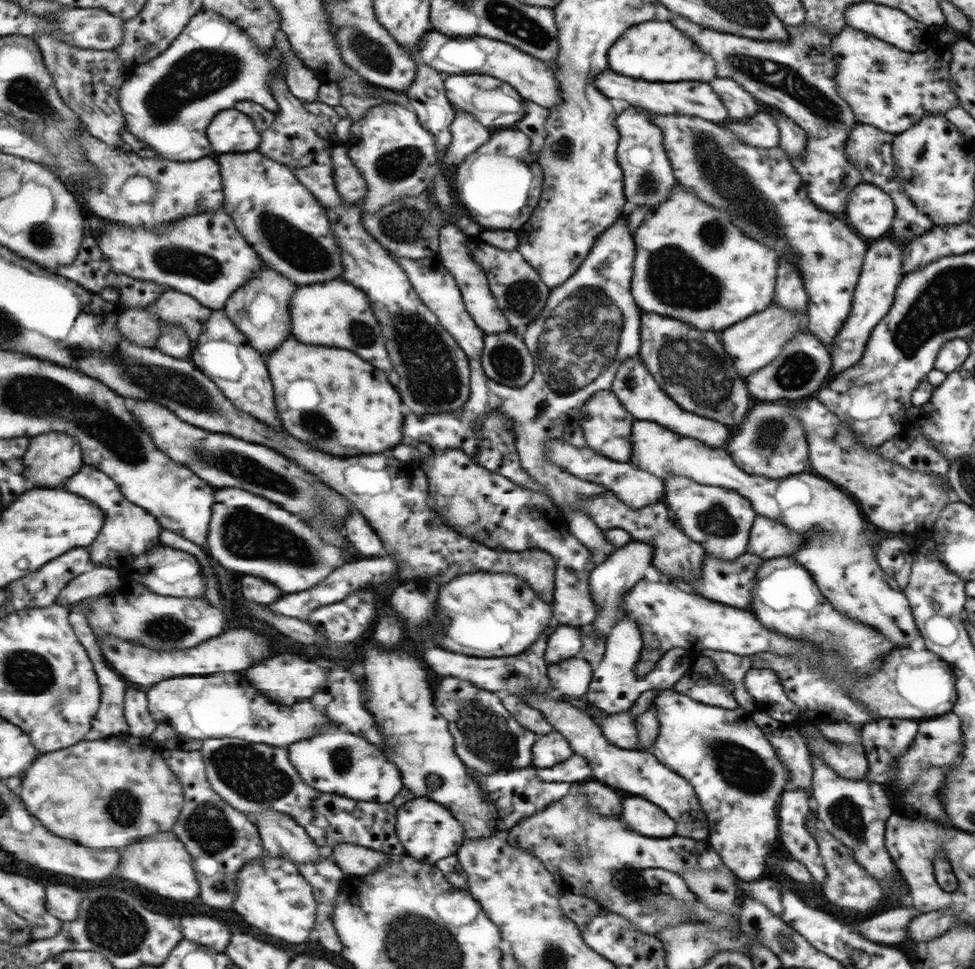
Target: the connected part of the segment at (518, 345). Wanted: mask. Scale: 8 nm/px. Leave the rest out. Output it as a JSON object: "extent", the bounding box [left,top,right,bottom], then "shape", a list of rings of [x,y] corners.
{"extent":[480,329,535,388],"shape":[[[512,329],[483,338],[480,367],[485,376],[493,382],[509,388],[521,388],[532,377],[535,362],[518,334]]]}

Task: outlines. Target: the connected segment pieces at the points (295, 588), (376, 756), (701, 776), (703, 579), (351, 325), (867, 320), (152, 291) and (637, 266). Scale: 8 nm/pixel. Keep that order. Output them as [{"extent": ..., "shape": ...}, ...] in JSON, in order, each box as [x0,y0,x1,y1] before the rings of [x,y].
[{"extent":[204,488,345,594],"shape":[[[221,488],[216,491],[216,503],[213,507],[212,522],[209,527],[208,543],[204,547],[207,555],[228,570],[239,574],[258,576],[276,584],[283,594],[303,592],[317,584],[325,582],[327,576],[345,564],[344,552],[339,552],[334,544],[327,544],[316,530],[313,530],[300,515],[289,512],[282,505],[257,496],[243,488]]]},{"extent":[287,726,402,804],"shape":[[[341,726],[317,731],[311,738],[289,745],[287,749],[301,778],[319,792],[337,792],[351,800],[383,804],[390,803],[401,790],[402,780],[396,765],[384,756],[377,745]]]},{"extent":[648,689,788,882],"shape":[[[673,689],[660,690],[648,707],[656,710],[658,735],[649,752],[669,770],[691,783],[700,809],[706,817],[709,836],[708,846],[721,859],[735,877],[743,882],[755,882],[766,876],[766,857],[777,840],[777,801],[780,792],[788,788],[788,770],[776,757],[771,742],[752,721],[753,711],[741,707],[733,710],[701,704],[691,697],[676,693]]]},{"extent":[692,551,762,611],"shape":[[[747,551],[733,560],[721,560],[705,552],[705,559],[702,560],[700,574],[692,580],[692,585],[696,588],[697,594],[705,597],[707,600],[717,601],[719,604],[747,611],[752,601],[751,587],[754,582],[754,576],[756,576],[756,569],[762,561],[762,557]]]},{"extent":[291,279,391,370],"shape":[[[343,279],[302,285],[292,296],[291,323],[297,340],[305,344],[321,344],[335,348],[349,348],[357,356],[365,356],[369,364],[377,364],[381,370],[391,370],[389,355],[385,351],[381,327],[375,320],[364,292]]]},{"extent":[828,235,905,376],"shape":[[[886,235],[883,240],[877,239],[869,245],[864,258],[864,268],[860,272],[859,282],[856,284],[855,294],[852,296],[852,308],[848,314],[845,324],[838,332],[833,347],[831,347],[832,363],[828,376],[837,376],[839,373],[853,368],[857,361],[863,356],[865,344],[868,343],[869,336],[876,328],[880,320],[891,310],[897,286],[900,284],[902,274],[901,259],[905,242],[895,240]]]},{"extent":[114,274,167,308],"shape":[[[118,274],[114,287],[120,292],[120,304],[139,308],[150,306],[167,290],[167,287],[161,284],[136,279],[128,274]]]},{"extent":[630,183,779,331],"shape":[[[674,183],[673,191],[640,222],[631,234],[635,243],[630,293],[637,308],[647,313],[667,315],[685,321],[697,330],[723,331],[740,320],[765,310],[775,298],[779,256],[759,240],[745,236],[730,220],[728,212],[717,210],[695,196],[688,188]]]}]

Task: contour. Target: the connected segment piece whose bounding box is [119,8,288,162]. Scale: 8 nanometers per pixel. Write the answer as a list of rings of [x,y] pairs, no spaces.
[[[202,8],[178,36],[178,39],[157,58],[139,65],[123,83],[119,91],[119,100],[127,119],[127,130],[153,146],[161,156],[169,160],[193,160],[203,158],[213,152],[212,142],[206,132],[211,118],[217,112],[235,108],[235,102],[251,100],[278,114],[279,103],[273,96],[271,83],[277,77],[285,78],[288,66],[282,54],[272,46],[272,50],[263,52],[248,32],[239,24],[230,20],[217,10]]]

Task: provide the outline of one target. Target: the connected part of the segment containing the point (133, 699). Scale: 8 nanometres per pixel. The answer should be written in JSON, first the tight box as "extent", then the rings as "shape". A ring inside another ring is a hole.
{"extent":[124,685,157,738],"shape":[[[131,685],[126,696],[124,711],[130,728],[128,734],[136,738],[153,734],[157,722],[149,708],[148,693],[141,692]]]}

